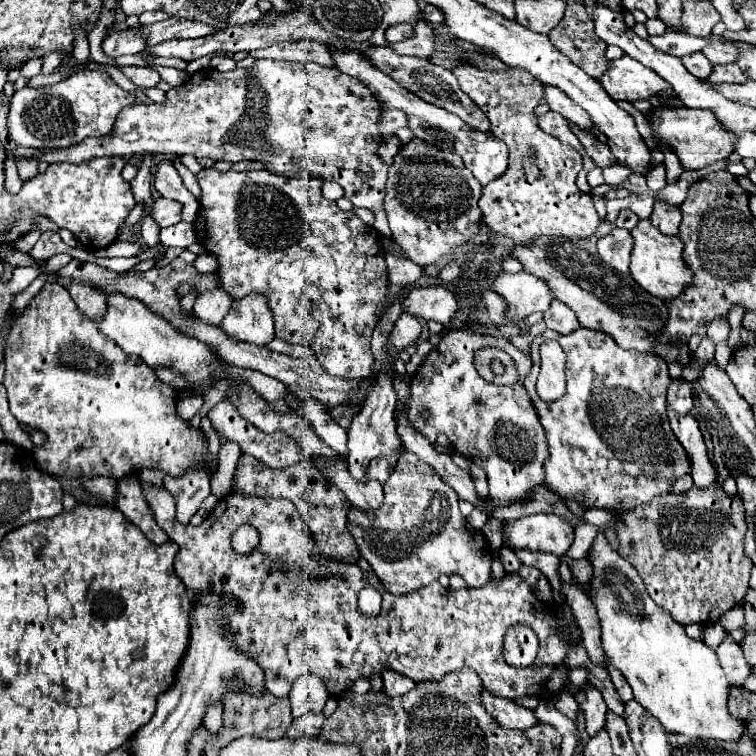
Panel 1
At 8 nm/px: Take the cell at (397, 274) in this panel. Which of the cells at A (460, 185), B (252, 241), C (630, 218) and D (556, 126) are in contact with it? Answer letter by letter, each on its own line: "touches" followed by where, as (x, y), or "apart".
A: touches (415, 263)
B: touches (387, 275)
C: apart
D: apart

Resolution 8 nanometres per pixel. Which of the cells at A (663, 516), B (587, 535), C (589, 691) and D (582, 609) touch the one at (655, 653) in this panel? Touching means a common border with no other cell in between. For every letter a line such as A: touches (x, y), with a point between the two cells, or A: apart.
A: touches (647, 591)
B: touches (591, 544)
C: apart
D: touches (599, 628)

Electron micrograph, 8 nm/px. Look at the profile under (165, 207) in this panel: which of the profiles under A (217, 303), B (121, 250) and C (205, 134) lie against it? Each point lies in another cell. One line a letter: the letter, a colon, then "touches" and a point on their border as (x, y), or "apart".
A: apart
B: apart
C: apart

